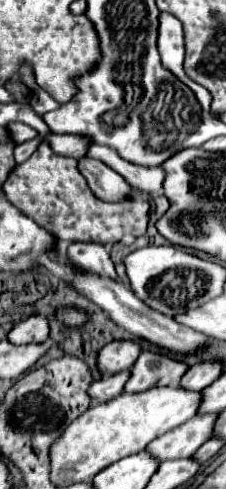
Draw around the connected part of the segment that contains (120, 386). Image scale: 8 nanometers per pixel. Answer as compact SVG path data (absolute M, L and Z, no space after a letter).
M126 369L124 373L114 373L114 375L104 375L102 379L98 379L96 383L92 383L92 387L88 389L90 397L96 403L106 403L114 397L118 397L124 391L124 385L130 377L130 369Z

